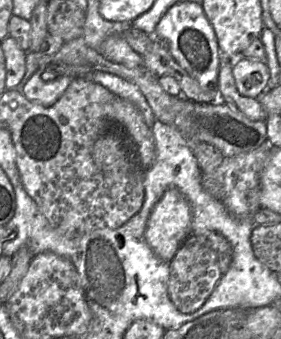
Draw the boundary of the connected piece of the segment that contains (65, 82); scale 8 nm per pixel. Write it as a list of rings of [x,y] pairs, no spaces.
[[[38,69],[23,86],[23,94],[28,100],[45,107],[55,104],[74,79],[61,76],[45,81],[41,75],[42,70]]]

